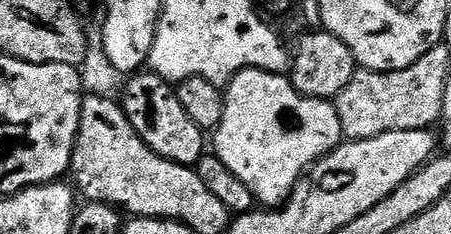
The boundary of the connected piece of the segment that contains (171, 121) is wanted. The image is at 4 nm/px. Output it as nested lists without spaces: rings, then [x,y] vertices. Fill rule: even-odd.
[[[138,71],[124,82],[123,95],[124,93],[125,101],[123,100],[123,108],[125,114],[129,116],[131,127],[135,127],[135,131],[143,139],[143,143],[147,143],[147,147],[151,147],[151,151],[155,151],[155,155],[159,155],[168,161],[174,161],[180,165],[190,167],[196,166],[197,162],[206,156],[206,130],[200,129],[197,124],[187,116],[187,111],[183,111],[183,103],[179,103],[179,95],[177,94],[176,88],[174,88],[170,82],[164,81],[160,75],[155,72]]]

